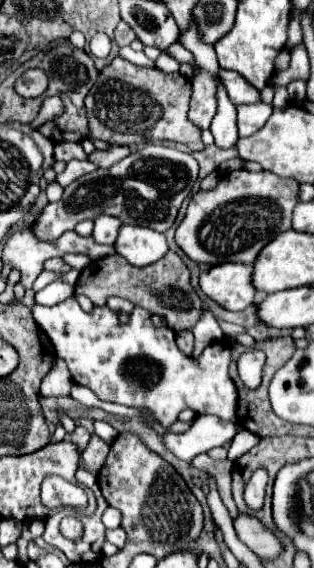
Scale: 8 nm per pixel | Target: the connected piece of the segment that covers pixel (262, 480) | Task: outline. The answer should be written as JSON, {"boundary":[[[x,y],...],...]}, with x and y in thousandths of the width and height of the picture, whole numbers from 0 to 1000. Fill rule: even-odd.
{"boundary":[[[818,827],[793,852],[780,856],[780,884],[793,894],[825,898],[838,891],[838,877],[844,877],[844,852],[850,852],[850,831],[844,827]]]}

